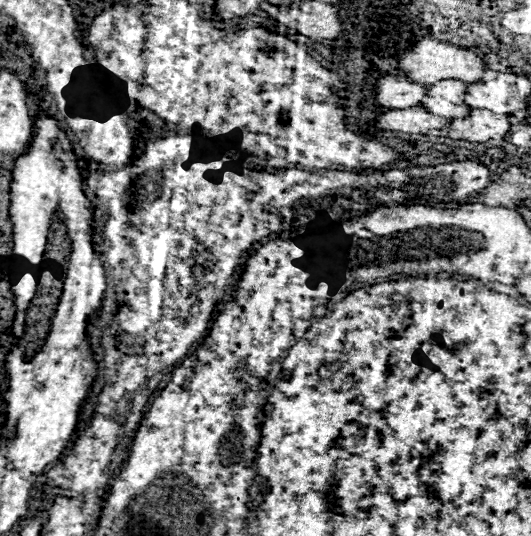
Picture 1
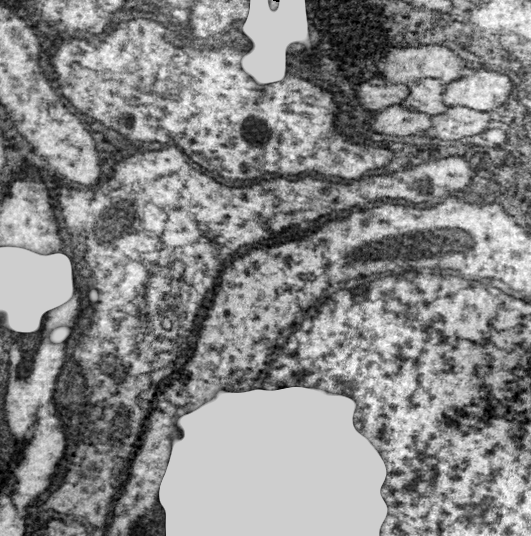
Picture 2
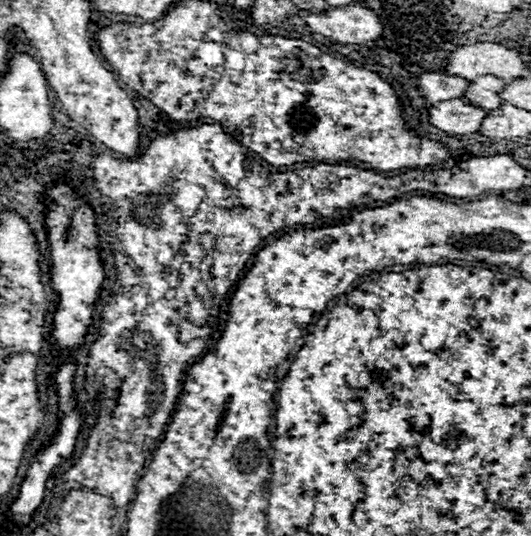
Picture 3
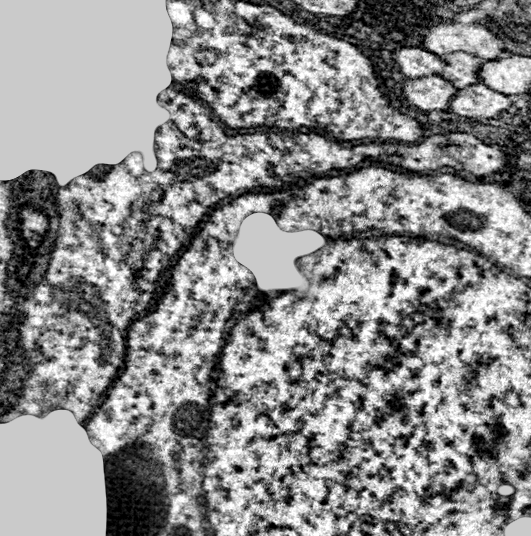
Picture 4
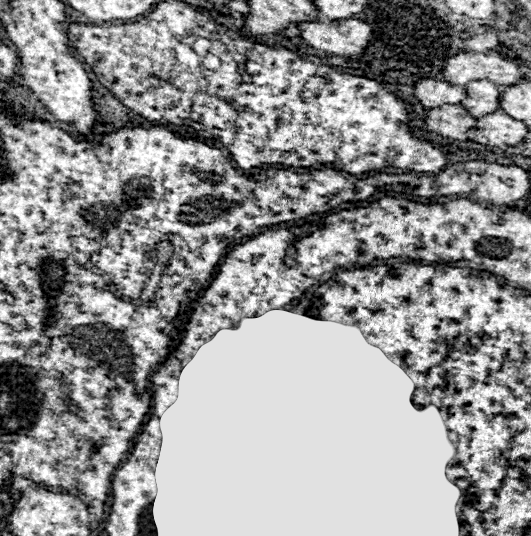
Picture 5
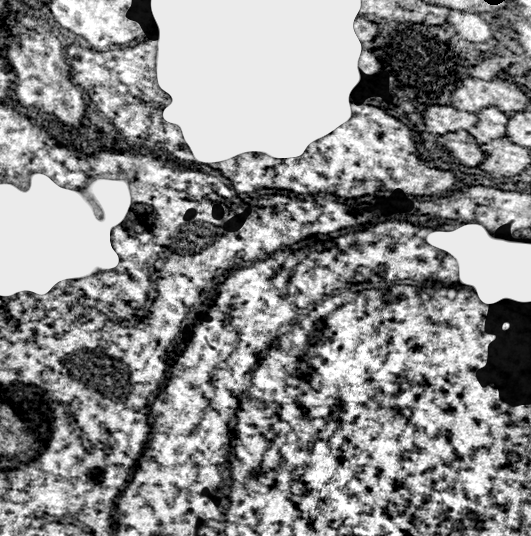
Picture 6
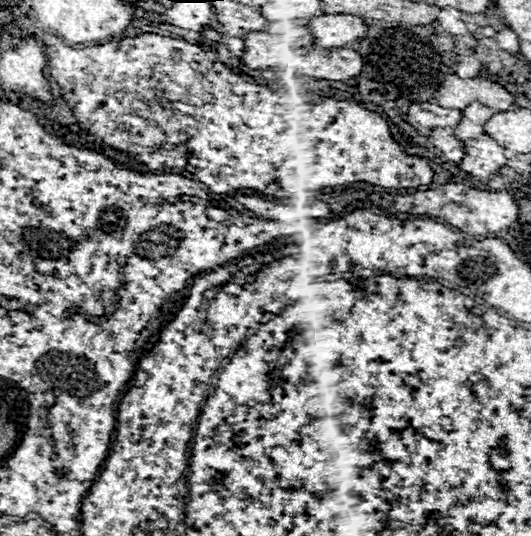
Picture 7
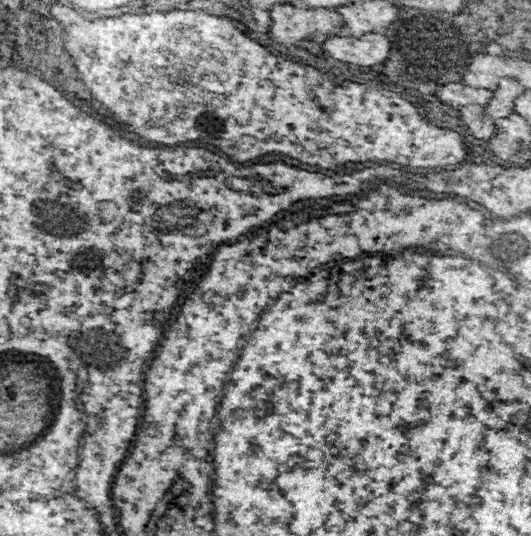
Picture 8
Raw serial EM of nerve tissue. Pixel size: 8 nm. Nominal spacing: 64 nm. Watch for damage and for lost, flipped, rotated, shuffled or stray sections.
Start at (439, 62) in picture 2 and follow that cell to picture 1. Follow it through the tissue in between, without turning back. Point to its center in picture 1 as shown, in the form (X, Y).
(429, 61)

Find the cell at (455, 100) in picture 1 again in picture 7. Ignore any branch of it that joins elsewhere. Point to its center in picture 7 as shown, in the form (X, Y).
(474, 117)

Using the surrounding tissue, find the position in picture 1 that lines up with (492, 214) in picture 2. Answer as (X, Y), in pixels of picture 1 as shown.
(512, 219)

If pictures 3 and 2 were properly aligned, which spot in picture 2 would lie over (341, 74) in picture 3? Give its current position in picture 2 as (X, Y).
(291, 86)

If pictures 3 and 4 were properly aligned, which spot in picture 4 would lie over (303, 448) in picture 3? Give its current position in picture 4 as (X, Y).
(247, 412)

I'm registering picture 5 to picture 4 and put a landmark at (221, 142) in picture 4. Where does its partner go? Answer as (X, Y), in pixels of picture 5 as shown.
(237, 182)

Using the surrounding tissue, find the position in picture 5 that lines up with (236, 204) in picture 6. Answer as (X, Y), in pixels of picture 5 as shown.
(235, 178)

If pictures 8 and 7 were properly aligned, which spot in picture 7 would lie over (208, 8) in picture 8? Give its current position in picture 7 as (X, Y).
(189, 37)

